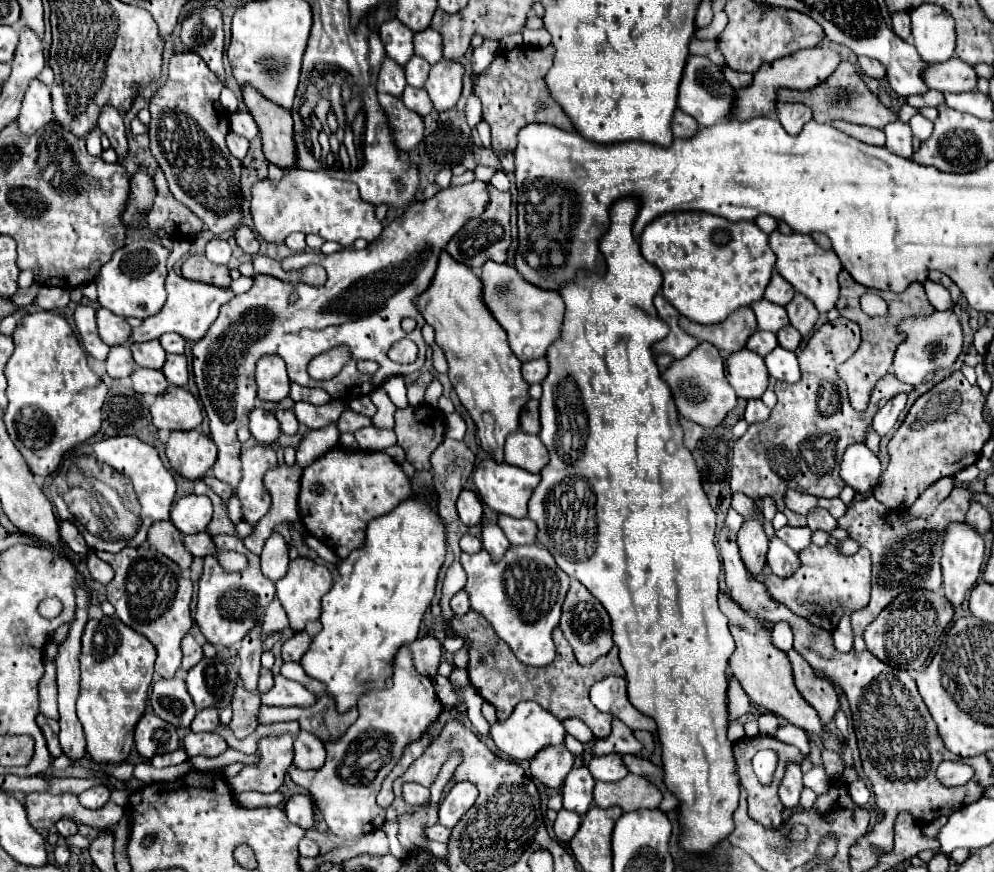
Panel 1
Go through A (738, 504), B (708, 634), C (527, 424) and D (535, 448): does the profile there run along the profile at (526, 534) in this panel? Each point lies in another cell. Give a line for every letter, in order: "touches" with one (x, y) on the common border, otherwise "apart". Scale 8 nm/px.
A: apart
B: touches (536, 526)
C: apart
D: apart

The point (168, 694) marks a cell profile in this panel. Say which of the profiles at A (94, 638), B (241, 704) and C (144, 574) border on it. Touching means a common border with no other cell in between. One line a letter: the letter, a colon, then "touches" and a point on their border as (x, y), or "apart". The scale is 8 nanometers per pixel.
A: touches (150, 691)
B: apart
C: touches (168, 678)

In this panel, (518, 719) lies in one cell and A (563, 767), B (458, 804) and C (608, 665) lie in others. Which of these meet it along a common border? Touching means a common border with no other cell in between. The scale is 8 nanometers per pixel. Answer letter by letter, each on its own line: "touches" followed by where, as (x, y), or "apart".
A: touches (546, 746)
B: apart
C: touches (538, 704)

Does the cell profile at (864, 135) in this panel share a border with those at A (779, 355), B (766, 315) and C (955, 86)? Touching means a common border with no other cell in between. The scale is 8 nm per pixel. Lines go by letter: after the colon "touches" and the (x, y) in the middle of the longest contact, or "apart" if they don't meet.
A: apart
B: apart
C: apart

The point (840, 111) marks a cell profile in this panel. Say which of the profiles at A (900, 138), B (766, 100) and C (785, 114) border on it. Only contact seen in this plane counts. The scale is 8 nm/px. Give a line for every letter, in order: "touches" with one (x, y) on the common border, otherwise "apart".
A: touches (888, 123)
B: touches (809, 88)
C: touches (802, 104)

